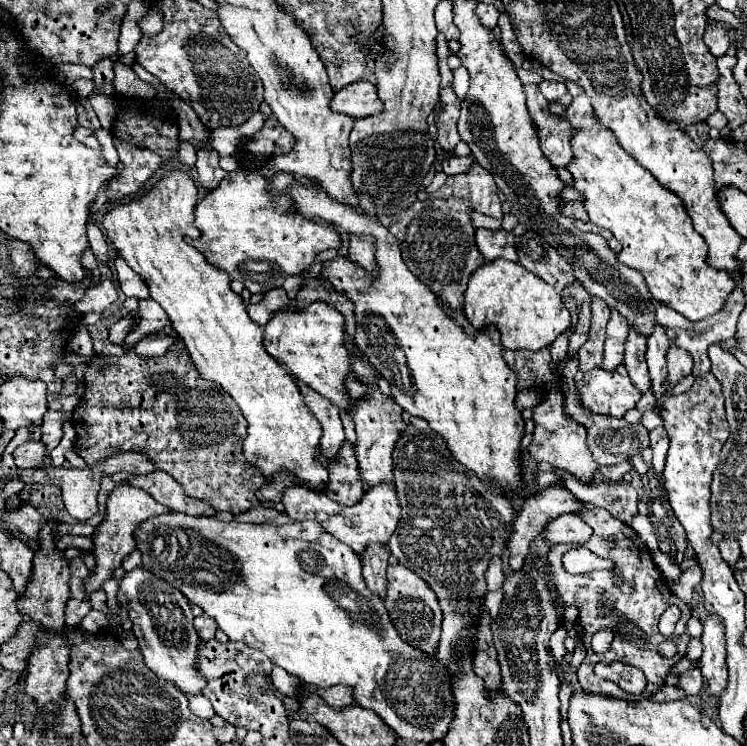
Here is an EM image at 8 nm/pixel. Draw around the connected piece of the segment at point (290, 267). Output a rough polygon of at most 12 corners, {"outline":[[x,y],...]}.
{"outline":[[253,170],[195,208],[207,262],[249,292],[281,288],[339,232]]}

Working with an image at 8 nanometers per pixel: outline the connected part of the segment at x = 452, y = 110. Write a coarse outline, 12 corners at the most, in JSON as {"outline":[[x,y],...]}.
{"outline":[[453,88],[441,92],[437,120],[439,146],[451,154],[459,142],[459,98]]}

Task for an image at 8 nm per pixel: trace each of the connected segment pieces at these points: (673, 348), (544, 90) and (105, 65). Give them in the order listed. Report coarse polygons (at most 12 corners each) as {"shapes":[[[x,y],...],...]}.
{"shapes":[[[675,342],[667,350],[667,380],[691,374],[693,358]],[[543,80],[539,92],[547,102],[567,94],[563,82]],[[97,62],[93,68],[95,86],[113,80],[113,62]]]}

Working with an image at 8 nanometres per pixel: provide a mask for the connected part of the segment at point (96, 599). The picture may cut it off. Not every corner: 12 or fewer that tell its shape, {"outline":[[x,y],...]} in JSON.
{"outline":[[95,590],[89,602],[95,610],[107,614],[105,590]]}

